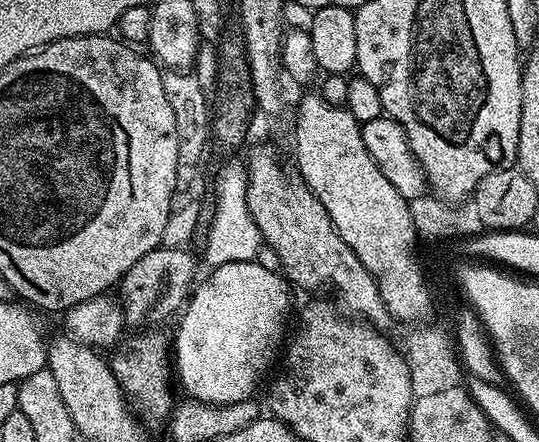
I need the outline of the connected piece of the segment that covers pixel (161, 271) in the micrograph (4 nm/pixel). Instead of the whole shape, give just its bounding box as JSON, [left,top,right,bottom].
[118,247,197,328]

